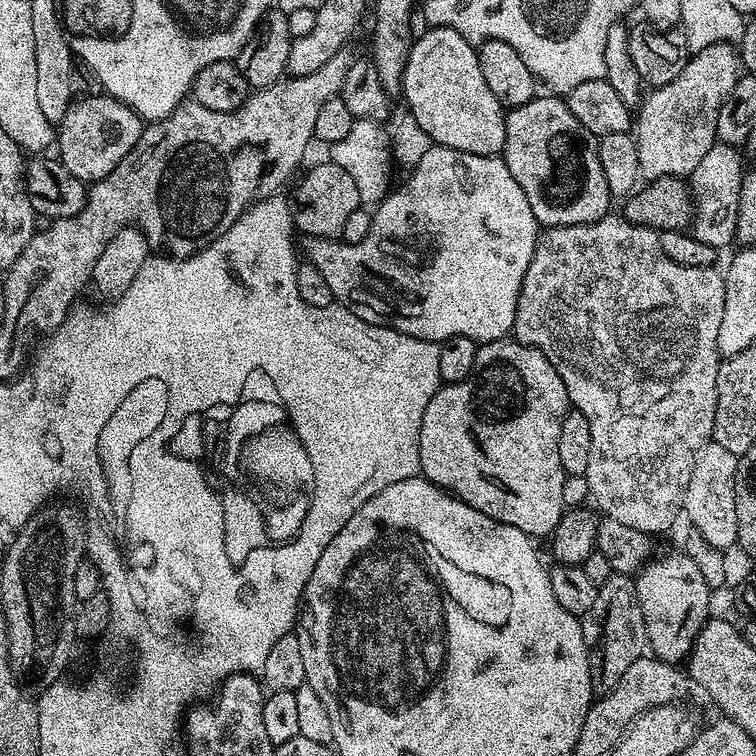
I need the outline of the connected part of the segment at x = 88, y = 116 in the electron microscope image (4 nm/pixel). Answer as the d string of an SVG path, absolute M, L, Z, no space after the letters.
M107 94L88 96L71 103L66 114L58 123L55 133L55 147L60 147L60 163L74 174L74 178L85 182L95 182L106 178L138 142L146 127L145 121L130 106Z

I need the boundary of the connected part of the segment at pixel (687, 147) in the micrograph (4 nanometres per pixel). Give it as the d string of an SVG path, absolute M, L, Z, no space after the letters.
M731 43L714 44L689 55L682 74L674 82L652 88L649 96L647 93L643 97L634 116L634 135L640 175L645 181L667 176L691 177L706 150L718 142L718 114L722 102L726 102L726 94L734 90L734 82L740 75L742 65L737 49Z

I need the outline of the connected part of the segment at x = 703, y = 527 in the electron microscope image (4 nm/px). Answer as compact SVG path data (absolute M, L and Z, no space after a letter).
M709 442L696 457L694 474L690 474L690 486L686 486L684 491L684 512L692 519L691 527L695 531L702 533L712 546L721 550L728 550L736 544L738 534L738 514L736 513L736 461L737 456L730 454L726 446L718 446L714 442Z

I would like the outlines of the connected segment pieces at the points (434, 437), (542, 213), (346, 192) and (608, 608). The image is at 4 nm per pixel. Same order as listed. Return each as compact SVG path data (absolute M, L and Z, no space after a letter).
M515 338L481 343L470 375L457 384L437 388L434 398L426 402L418 438L421 473L431 484L457 496L466 502L466 506L474 506L474 510L486 514L486 518L514 526L533 538L551 537L566 511L562 498L565 475L558 458L558 433L569 410L566 382L558 378L558 370L550 366L546 354Z
M537 95L535 100L526 102L526 106L513 108L505 115L506 138L502 159L510 174L514 174L514 182L522 186L522 194L526 194L530 210L534 210L537 225L565 228L571 224L592 224L610 212L606 174L602 174L602 162L598 160L597 137L586 130L574 114L570 114L567 103L559 95L547 95Z
M333 162L316 164L300 181L295 181L296 189L290 195L292 222L297 233L313 236L323 240L334 240L343 234L343 226L349 220L349 215L362 207L355 185L350 174Z
M613 574L608 581L599 585L594 606L586 610L580 625L588 651L592 690L597 697L602 697L614 690L614 686L618 686L618 678L626 674L626 669L649 651L646 622L642 618L635 579L628 574Z

